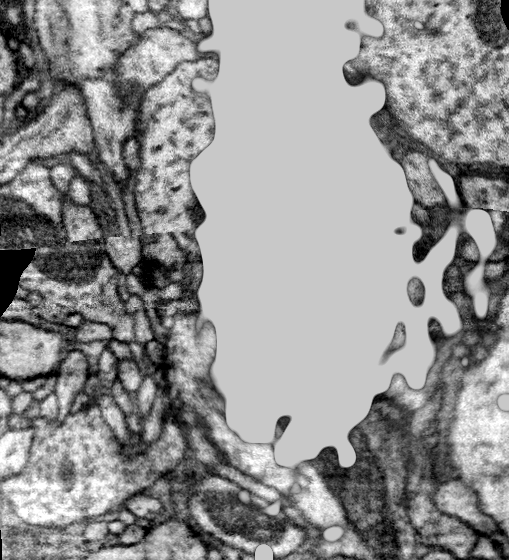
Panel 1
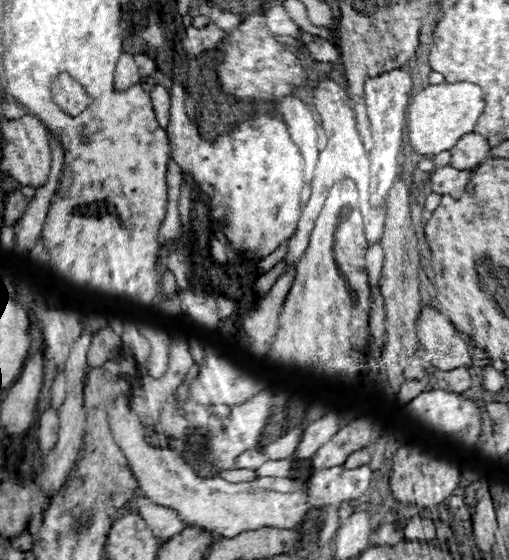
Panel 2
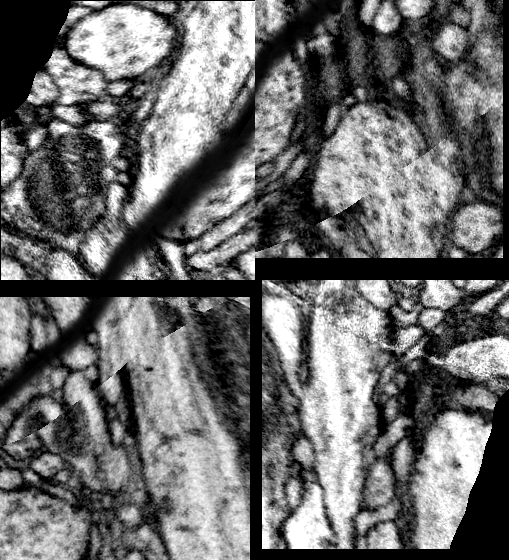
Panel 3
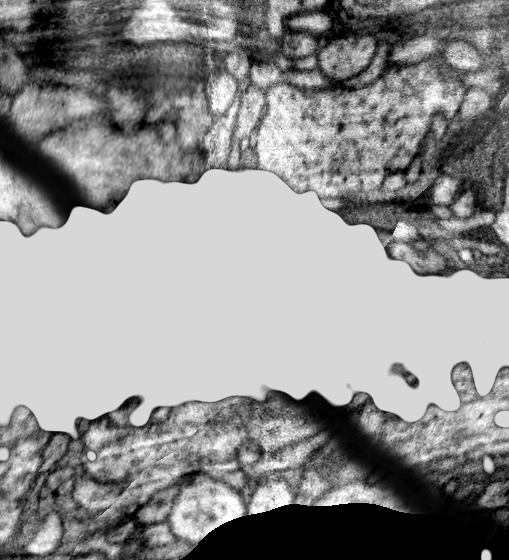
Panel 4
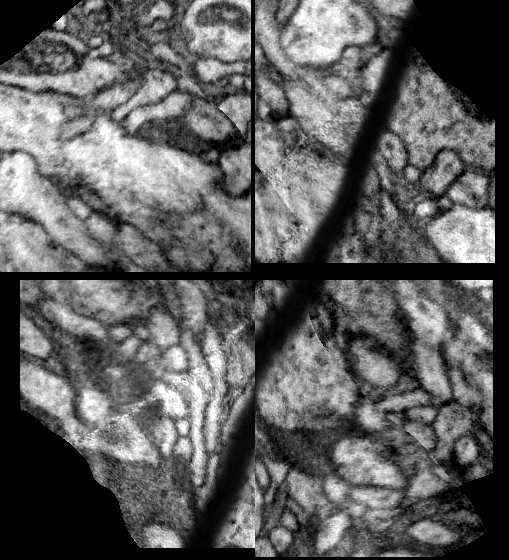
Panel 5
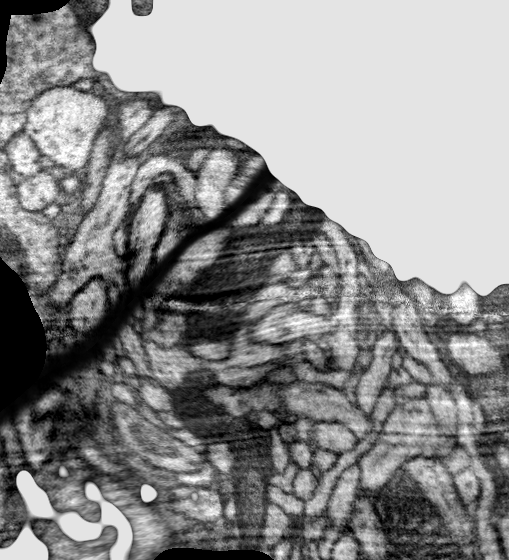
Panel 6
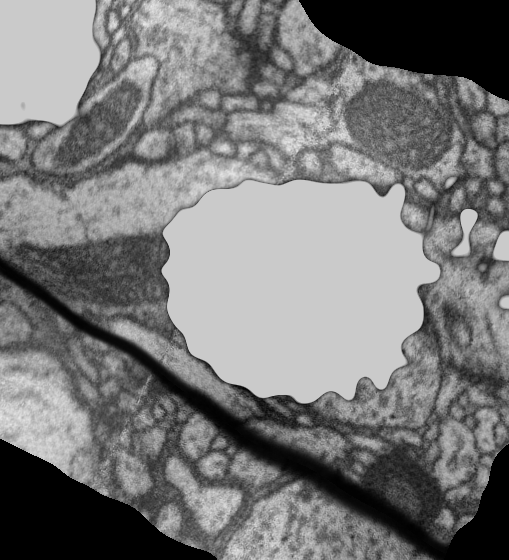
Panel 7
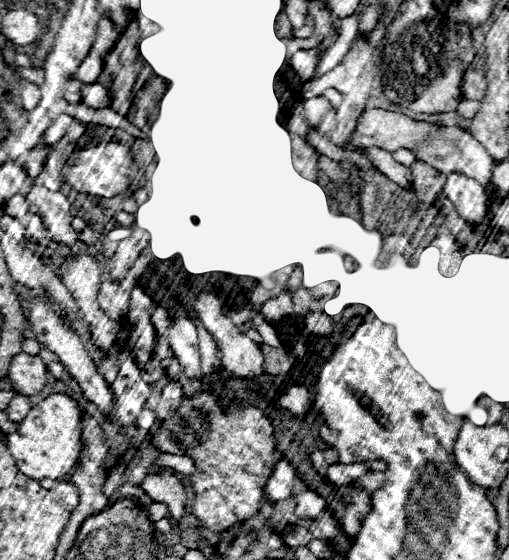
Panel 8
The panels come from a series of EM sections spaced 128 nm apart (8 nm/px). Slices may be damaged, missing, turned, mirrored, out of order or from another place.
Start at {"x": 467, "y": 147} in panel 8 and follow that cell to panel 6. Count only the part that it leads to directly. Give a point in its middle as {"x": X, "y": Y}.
{"x": 419, "y": 429}

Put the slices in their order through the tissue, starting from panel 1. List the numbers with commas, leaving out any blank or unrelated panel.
1, 7, 3, 4, 5, 2, 6, 8

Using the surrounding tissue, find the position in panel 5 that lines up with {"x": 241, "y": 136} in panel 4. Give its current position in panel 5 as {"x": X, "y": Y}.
{"x": 219, "y": 402}

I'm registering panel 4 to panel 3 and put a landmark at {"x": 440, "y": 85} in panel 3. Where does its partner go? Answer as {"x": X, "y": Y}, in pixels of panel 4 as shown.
{"x": 460, "y": 80}

